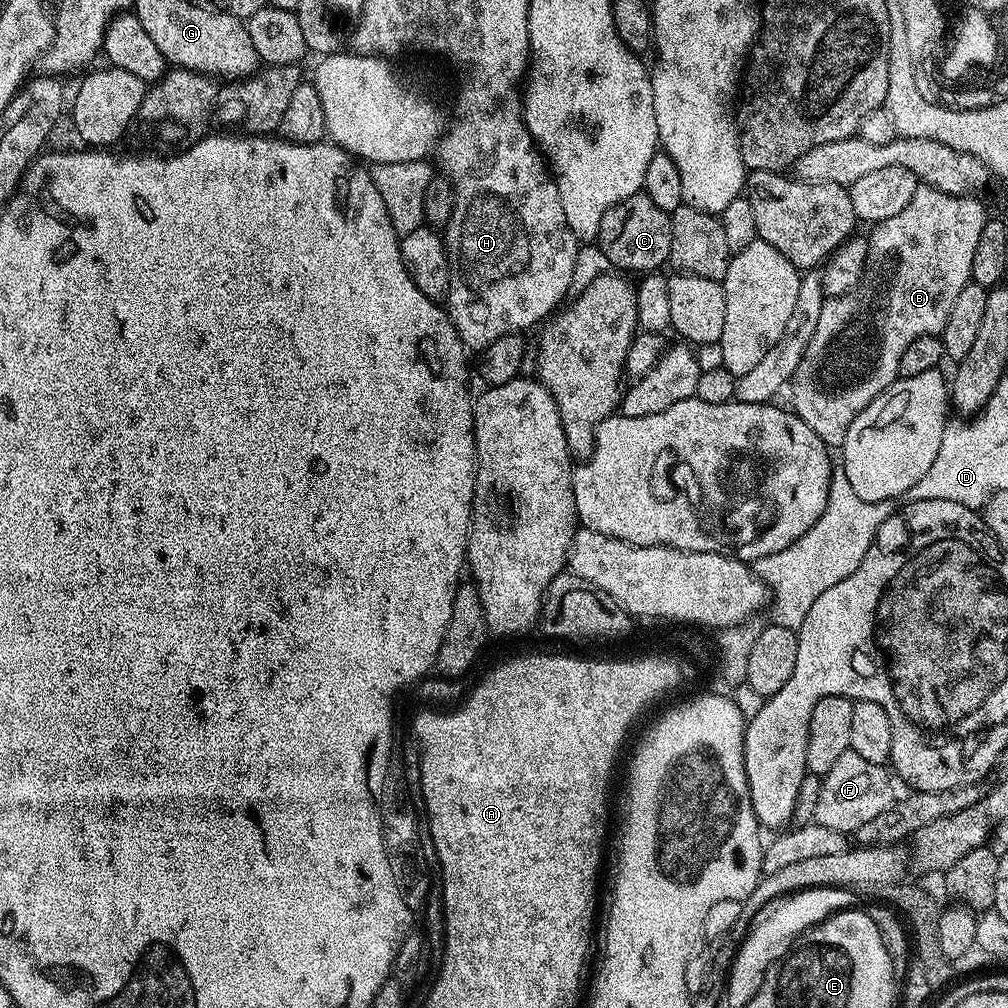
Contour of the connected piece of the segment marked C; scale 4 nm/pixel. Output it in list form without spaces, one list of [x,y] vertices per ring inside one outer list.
[[[641,190],[622,198],[605,210],[596,231],[595,243],[604,252],[605,261],[609,265],[617,264],[620,267],[617,269],[636,272],[635,274],[654,272],[663,269],[663,264],[669,263],[671,221],[671,215],[658,210],[654,201]]]

